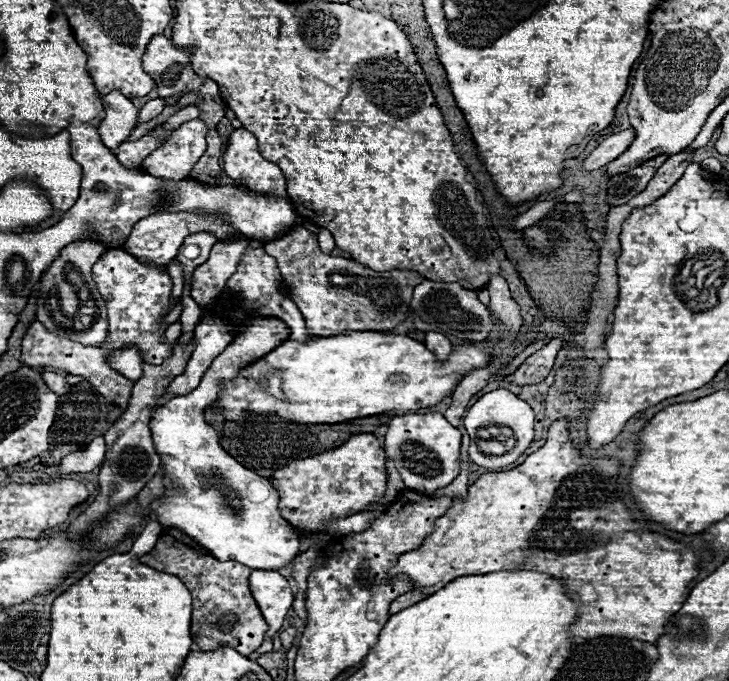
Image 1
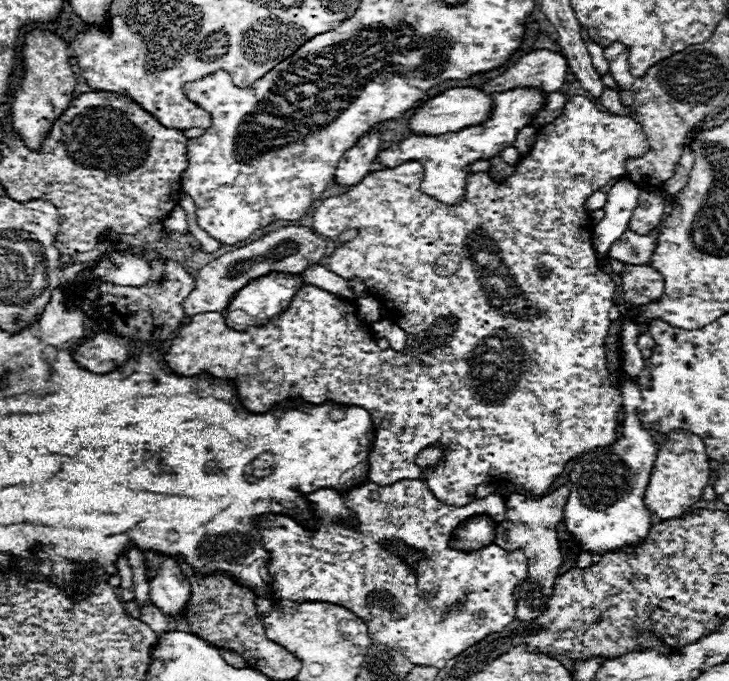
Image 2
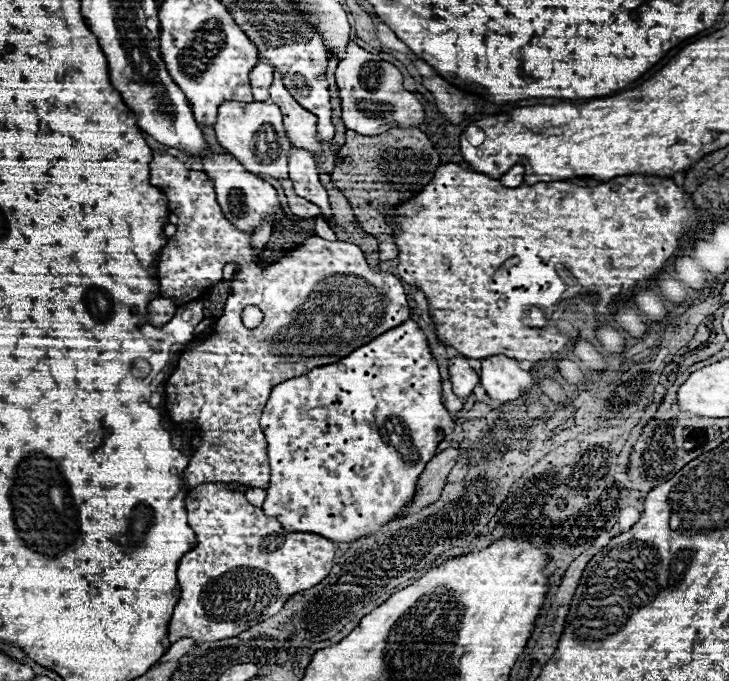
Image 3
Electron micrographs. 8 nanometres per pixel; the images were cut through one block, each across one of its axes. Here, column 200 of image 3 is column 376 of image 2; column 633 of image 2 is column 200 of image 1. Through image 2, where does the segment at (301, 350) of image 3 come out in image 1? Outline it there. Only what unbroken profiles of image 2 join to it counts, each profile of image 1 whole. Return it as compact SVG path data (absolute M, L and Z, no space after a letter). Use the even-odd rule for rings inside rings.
M200 118L184 122L158 150L144 158L142 168L164 180L188 178L194 164L206 152L206 132L208 126Z

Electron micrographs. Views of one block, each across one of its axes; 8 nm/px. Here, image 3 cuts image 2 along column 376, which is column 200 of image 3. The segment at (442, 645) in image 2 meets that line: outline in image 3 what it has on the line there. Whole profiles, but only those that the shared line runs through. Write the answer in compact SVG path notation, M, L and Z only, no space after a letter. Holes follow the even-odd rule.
M200 484L198 488L190 490L186 494L186 510L188 510L188 522L190 522L190 526L194 528L194 532L198 536L198 544L178 564L178 584L180 584L182 596L180 596L180 602L174 608L174 614L172 614L172 620L170 620L170 628L168 628L170 642L178 642L180 638L192 638L194 642L216 642L216 640L234 638L240 632L248 630L250 626L258 624L260 620L266 620L266 618L278 614L282 610L282 606L288 602L290 596L294 596L294 594L322 582L322 578L326 578L326 574L330 572L330 568L334 564L332 560L334 560L334 554L336 554L336 546L334 546L332 540L322 538L318 534L310 534L310 532L286 532L286 530L282 530L282 526L274 518L266 516L260 508L250 506L242 492L232 492L232 490L228 490L226 484Z

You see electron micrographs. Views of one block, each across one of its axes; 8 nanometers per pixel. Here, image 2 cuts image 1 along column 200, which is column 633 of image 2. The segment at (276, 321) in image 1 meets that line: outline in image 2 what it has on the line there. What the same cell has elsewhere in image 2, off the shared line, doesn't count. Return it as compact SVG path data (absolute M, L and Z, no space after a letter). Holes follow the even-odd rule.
M622 376L618 388L622 394L622 408L626 410L622 438L618 438L612 446L582 454L566 466L560 478L556 478L556 484L570 490L568 504L564 508L564 524L568 532L576 538L582 550L598 554L616 552L624 546L644 542L652 528L652 512L644 504L644 492L658 448L636 418L636 408L642 402L638 382Z

